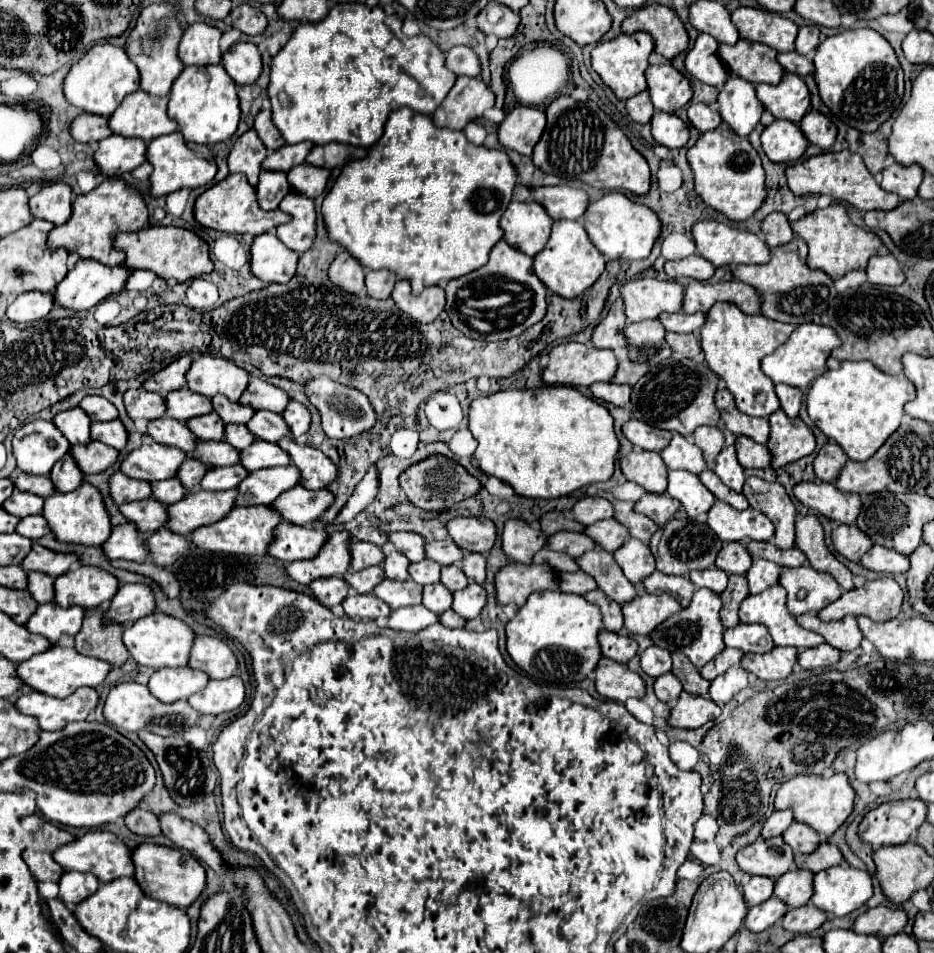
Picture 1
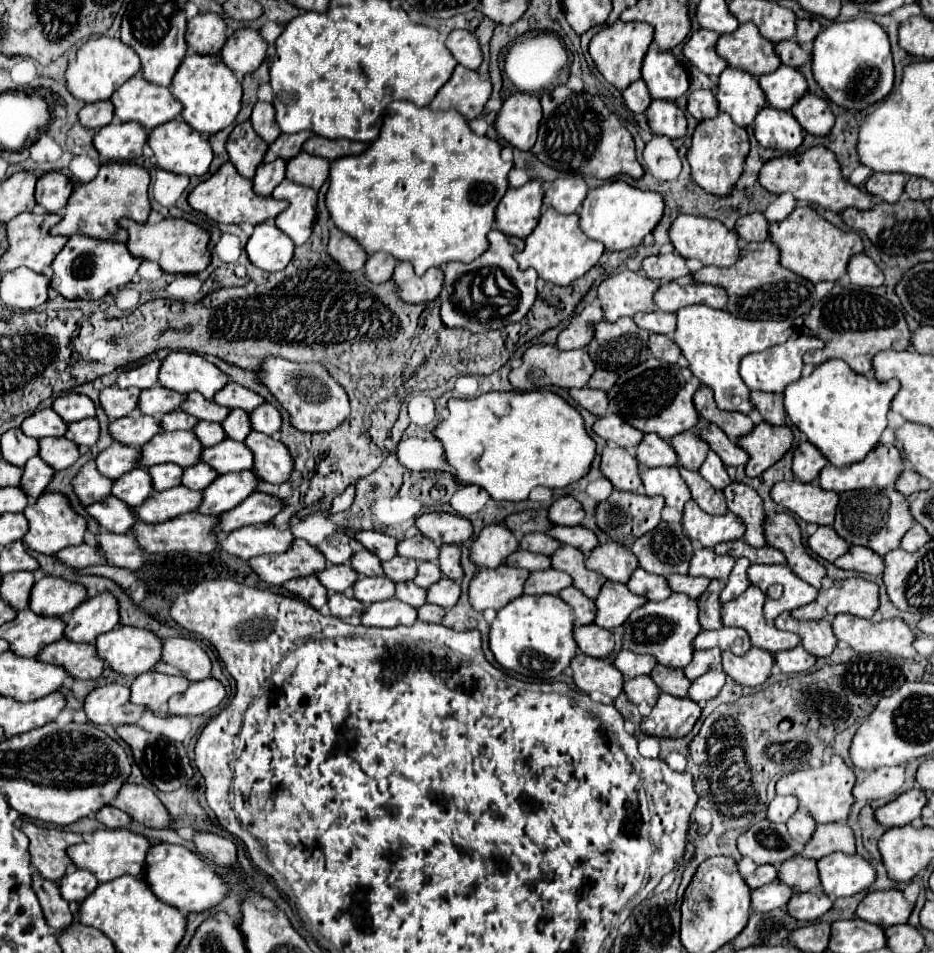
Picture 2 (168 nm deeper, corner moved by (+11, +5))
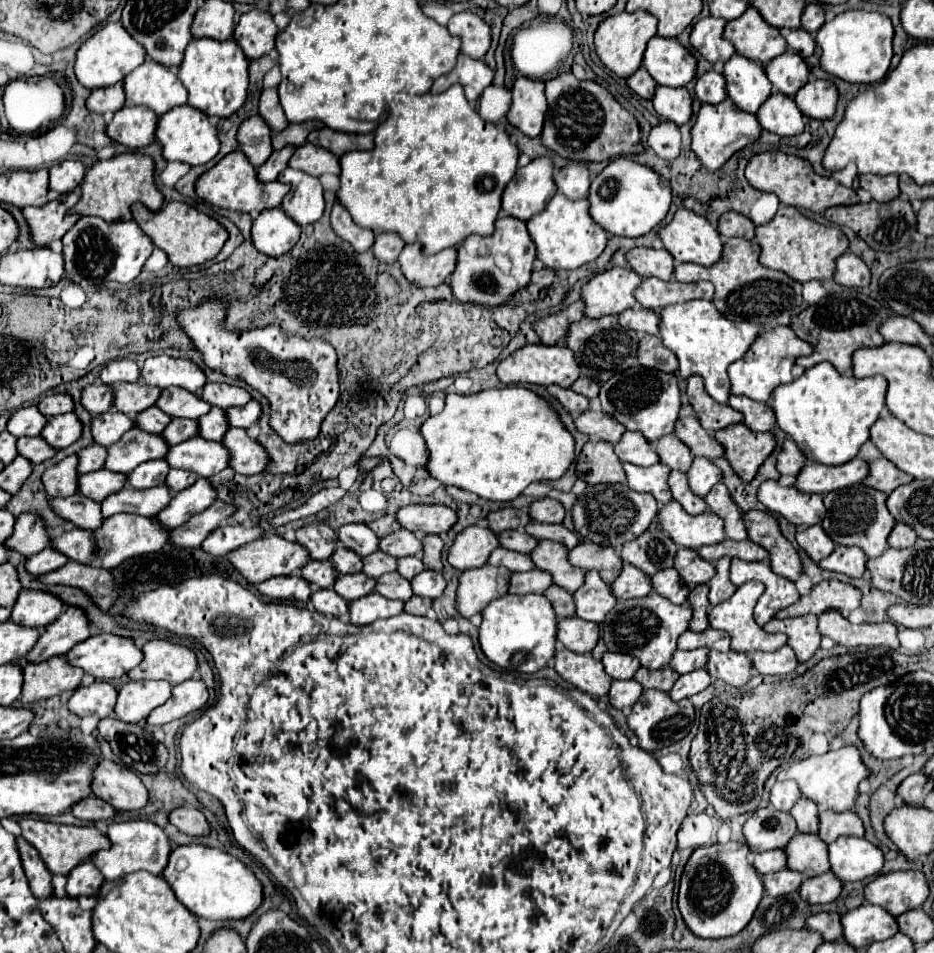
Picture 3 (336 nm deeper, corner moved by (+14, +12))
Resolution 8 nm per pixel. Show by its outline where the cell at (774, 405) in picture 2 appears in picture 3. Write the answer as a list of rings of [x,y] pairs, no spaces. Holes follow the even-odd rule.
[[[730,396],[728,404],[744,414],[744,424],[752,432],[768,432],[774,426],[774,412],[768,404],[750,402],[750,398],[734,398]]]

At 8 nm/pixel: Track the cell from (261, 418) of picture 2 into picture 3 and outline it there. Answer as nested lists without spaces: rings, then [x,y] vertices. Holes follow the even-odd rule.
[[[250,400],[246,406],[236,406],[236,408],[226,408],[226,420],[230,426],[236,428],[248,428],[252,426],[258,416],[260,416],[260,404],[256,400]]]

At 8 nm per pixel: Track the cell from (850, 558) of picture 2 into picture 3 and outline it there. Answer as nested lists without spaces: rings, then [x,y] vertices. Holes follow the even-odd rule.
[[[836,546],[832,554],[818,562],[822,570],[830,570],[836,574],[846,574],[850,578],[860,578],[866,570],[866,556],[856,546]]]

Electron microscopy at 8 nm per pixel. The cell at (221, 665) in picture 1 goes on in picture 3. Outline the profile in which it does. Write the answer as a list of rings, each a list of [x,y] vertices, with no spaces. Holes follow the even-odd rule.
[[[150,640],[142,646],[144,660],[128,672],[130,680],[166,680],[172,686],[190,680],[196,672],[196,656],[190,648],[166,640]]]

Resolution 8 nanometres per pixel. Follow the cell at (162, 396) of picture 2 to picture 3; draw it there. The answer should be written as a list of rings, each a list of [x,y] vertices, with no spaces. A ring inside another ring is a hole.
[[[142,382],[114,384],[112,390],[114,390],[112,408],[122,412],[122,414],[130,414],[130,416],[136,416],[142,410],[154,406],[154,402],[158,400],[158,394],[160,394],[158,388],[142,386]]]

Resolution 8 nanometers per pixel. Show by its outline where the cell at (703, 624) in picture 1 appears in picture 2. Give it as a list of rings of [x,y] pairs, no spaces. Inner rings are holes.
[[[673,593],[665,601],[649,601],[641,609],[637,609],[633,615],[629,615],[629,621],[625,623],[625,635],[623,643],[625,649],[635,653],[649,653],[657,657],[659,663],[669,667],[685,667],[695,649],[693,639],[699,635],[701,625],[697,619],[697,599],[691,599],[685,593]]]

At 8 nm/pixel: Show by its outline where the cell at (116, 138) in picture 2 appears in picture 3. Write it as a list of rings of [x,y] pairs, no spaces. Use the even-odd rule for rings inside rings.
[[[124,106],[114,114],[114,120],[108,124],[108,136],[118,144],[124,144],[124,146],[136,150],[136,148],[144,148],[154,142],[156,126],[158,126],[158,116],[152,110],[148,110],[144,106]]]

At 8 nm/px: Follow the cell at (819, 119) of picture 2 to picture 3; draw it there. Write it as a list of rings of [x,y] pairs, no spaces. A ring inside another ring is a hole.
[[[814,80],[802,86],[802,90],[798,90],[794,100],[804,116],[824,120],[824,118],[834,116],[836,102],[838,102],[838,90],[828,80]]]

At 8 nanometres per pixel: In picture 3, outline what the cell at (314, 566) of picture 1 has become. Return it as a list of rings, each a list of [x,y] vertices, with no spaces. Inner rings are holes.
[[[276,534],[244,544],[226,558],[250,584],[260,584],[274,576],[292,574],[308,562],[306,548]]]

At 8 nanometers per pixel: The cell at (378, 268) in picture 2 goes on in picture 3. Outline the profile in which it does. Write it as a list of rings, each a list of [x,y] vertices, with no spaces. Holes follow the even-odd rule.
[[[384,232],[384,234],[376,236],[372,250],[374,250],[376,258],[382,262],[396,262],[404,246],[406,246],[406,242],[402,238],[398,238],[398,234]]]

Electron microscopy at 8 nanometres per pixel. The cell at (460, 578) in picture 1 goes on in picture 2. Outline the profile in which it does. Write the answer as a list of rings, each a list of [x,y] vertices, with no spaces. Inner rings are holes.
[[[419,563],[419,571],[417,571],[417,577],[413,581],[419,587],[427,589],[427,587],[431,587],[433,583],[437,583],[441,579],[443,579],[443,573],[441,573],[439,565],[435,565],[435,563]]]

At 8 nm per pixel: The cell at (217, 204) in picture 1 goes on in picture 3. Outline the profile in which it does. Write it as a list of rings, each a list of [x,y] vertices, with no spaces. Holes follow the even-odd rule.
[[[234,150],[228,156],[224,156],[216,166],[212,166],[206,174],[196,184],[196,194],[204,198],[206,202],[228,208],[228,210],[238,210],[238,212],[254,212],[254,210],[264,210],[264,208],[276,208],[280,206],[282,198],[288,194],[290,186],[282,184],[278,180],[270,184],[262,184],[256,178],[256,168],[248,162],[246,154],[242,150]]]

